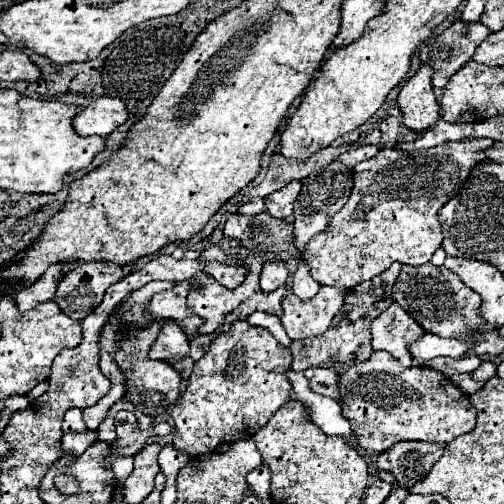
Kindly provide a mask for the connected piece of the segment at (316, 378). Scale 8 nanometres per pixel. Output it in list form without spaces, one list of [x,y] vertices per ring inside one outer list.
[[[310,367],[304,371],[304,375],[310,381],[310,387],[314,393],[330,395],[332,399],[338,399],[338,373],[334,369],[322,369],[322,367]]]

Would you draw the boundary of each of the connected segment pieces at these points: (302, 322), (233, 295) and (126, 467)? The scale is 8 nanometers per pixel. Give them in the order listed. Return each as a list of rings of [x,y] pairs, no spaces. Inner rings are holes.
[[[320,287],[318,295],[308,301],[300,301],[296,295],[282,299],[283,316],[281,323],[290,339],[322,335],[332,317],[342,309],[344,299],[342,289],[338,287]]]
[[[212,245],[210,249],[202,251],[200,261],[224,261],[224,263],[248,265],[248,267],[250,267],[250,275],[246,277],[246,283],[242,283],[242,287],[238,287],[238,289],[234,289],[234,291],[222,287],[220,283],[214,283],[214,279],[210,279],[210,277],[206,277],[206,275],[198,275],[198,279],[192,279],[192,281],[196,281],[196,283],[200,285],[200,289],[190,291],[190,295],[188,295],[188,305],[190,305],[190,309],[194,309],[194,311],[204,319],[204,325],[202,325],[200,333],[212,333],[216,327],[220,327],[220,325],[224,323],[224,317],[226,317],[230,311],[234,311],[244,299],[248,299],[252,293],[256,293],[256,291],[260,289],[260,287],[258,287],[258,277],[260,277],[260,271],[262,271],[262,263],[264,263],[264,261],[262,261],[260,257],[254,257],[254,255],[246,257],[246,259],[238,259],[238,257],[224,255],[218,245]]]
[[[116,457],[114,461],[114,475],[116,475],[116,483],[124,485],[124,481],[128,479],[128,475],[134,469],[134,457]]]

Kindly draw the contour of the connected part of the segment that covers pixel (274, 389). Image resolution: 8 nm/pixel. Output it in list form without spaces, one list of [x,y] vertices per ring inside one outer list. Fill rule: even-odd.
[[[238,319],[228,331],[216,335],[202,359],[194,363],[190,381],[182,397],[172,409],[174,419],[174,449],[184,451],[190,457],[212,453],[220,443],[236,443],[240,439],[250,439],[264,427],[270,417],[290,399],[290,383],[286,383],[286,367],[290,367],[292,355],[288,347],[280,345],[268,331],[252,327],[248,321]]]

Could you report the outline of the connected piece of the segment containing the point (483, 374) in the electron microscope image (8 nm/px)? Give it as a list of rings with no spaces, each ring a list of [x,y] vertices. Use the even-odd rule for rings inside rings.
[[[484,361],[484,363],[474,371],[474,379],[478,379],[478,381],[488,381],[488,379],[492,379],[494,375],[496,375],[496,365],[490,363],[490,361]]]

